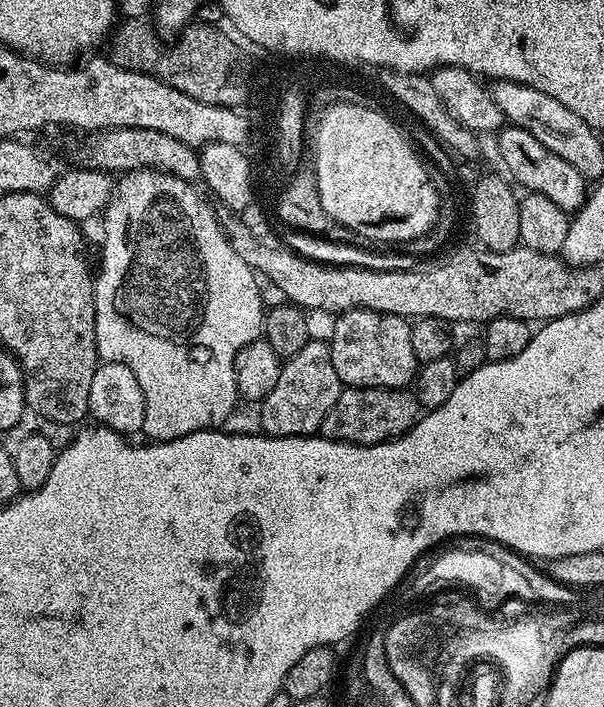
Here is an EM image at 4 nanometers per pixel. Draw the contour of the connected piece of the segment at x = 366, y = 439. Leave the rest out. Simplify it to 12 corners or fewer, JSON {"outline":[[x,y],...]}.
{"outline":[[345,387],[319,435],[347,444],[405,436],[421,415],[408,388]]}

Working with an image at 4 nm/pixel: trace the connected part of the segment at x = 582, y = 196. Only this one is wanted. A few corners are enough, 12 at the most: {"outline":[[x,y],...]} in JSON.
{"outline":[[525,128],[498,139],[503,171],[572,214],[586,181]]}

